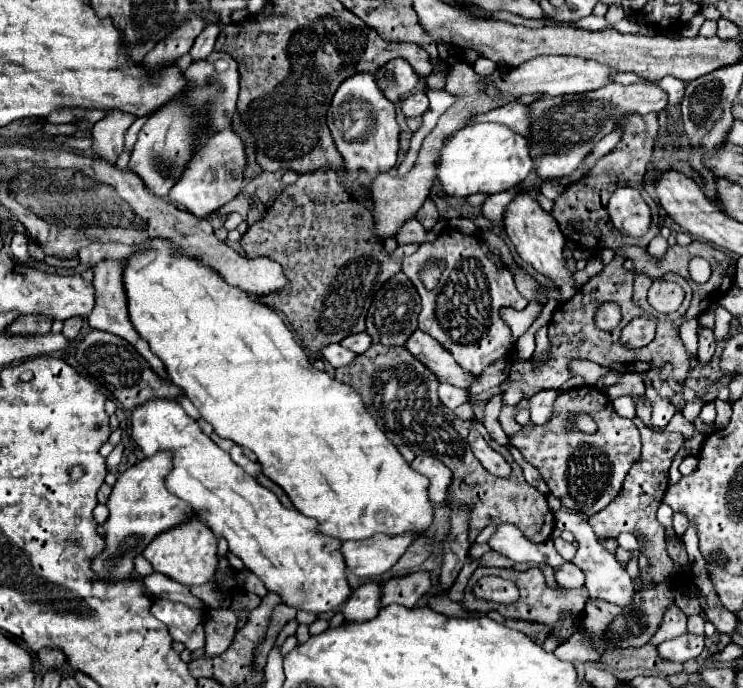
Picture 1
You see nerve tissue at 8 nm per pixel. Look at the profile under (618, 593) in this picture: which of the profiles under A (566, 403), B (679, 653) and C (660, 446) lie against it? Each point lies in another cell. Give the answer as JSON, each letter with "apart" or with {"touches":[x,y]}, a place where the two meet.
{"A":{"touches":[576,511]},"B":"apart","C":{"touches":[592,527]}}

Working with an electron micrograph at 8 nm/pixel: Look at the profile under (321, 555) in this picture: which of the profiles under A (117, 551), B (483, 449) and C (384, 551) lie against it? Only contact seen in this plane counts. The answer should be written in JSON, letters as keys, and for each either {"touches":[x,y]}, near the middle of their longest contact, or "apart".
{"A":{"touches":[164,482]},"B":"apart","C":{"touches":[343,557]}}

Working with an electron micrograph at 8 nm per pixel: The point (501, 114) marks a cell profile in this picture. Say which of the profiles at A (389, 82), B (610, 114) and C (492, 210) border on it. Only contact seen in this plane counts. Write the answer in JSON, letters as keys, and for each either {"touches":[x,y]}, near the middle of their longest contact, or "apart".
{"A":"apart","B":{"touches":[528,121]},"C":"apart"}

